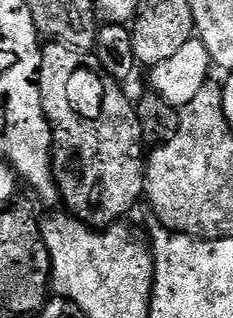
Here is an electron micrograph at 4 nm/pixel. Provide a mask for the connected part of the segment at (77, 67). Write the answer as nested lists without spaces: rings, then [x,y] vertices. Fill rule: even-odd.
[[[62,42],[47,43],[41,48],[39,93],[43,113],[51,127],[51,166],[57,192],[61,200],[63,196],[63,204],[67,207],[64,209],[75,219],[88,228],[107,230],[118,225],[115,223],[145,196],[147,160],[145,152],[143,156],[145,141],[139,113],[133,100],[123,93],[124,85],[96,66],[97,61],[90,51],[72,48]]]

